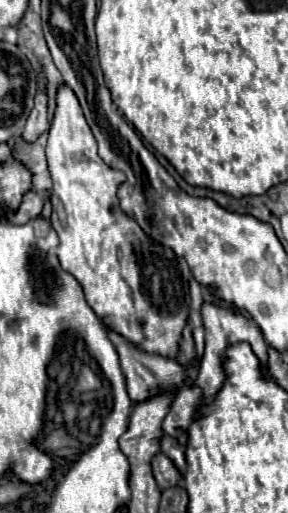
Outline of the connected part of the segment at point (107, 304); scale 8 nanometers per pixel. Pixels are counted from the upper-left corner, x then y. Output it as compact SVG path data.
M62 87L56 95L56 113L48 135L48 167L54 181L52 193L52 227L60 237L58 259L84 287L86 301L102 319L108 331L122 335L138 351L156 353L162 357L176 357L180 351L182 331L190 317L190 277L192 271L184 257L176 257L170 247L156 245L148 239L138 221L128 215L118 201L118 187L124 181L120 171L110 169L98 155L98 143L84 119L82 107L70 87Z

